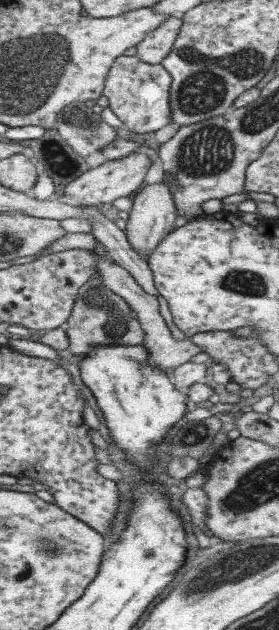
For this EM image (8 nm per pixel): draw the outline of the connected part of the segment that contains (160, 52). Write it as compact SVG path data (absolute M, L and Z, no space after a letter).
M170 16L164 20L156 29L153 29L138 45L136 45L136 56L140 61L149 64L160 64L172 51L172 46L179 34L183 19Z

